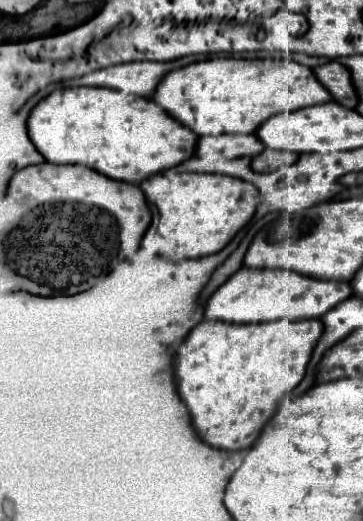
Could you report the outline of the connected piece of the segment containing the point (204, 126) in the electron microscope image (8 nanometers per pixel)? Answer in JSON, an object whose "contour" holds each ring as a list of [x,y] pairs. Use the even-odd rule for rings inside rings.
{"contour":[[[214,58],[194,62],[166,74],[154,92],[154,100],[198,136],[206,136],[234,132],[252,134],[268,118],[280,112],[292,112],[320,102],[330,102],[332,94],[316,80],[312,68],[290,58]]]}

